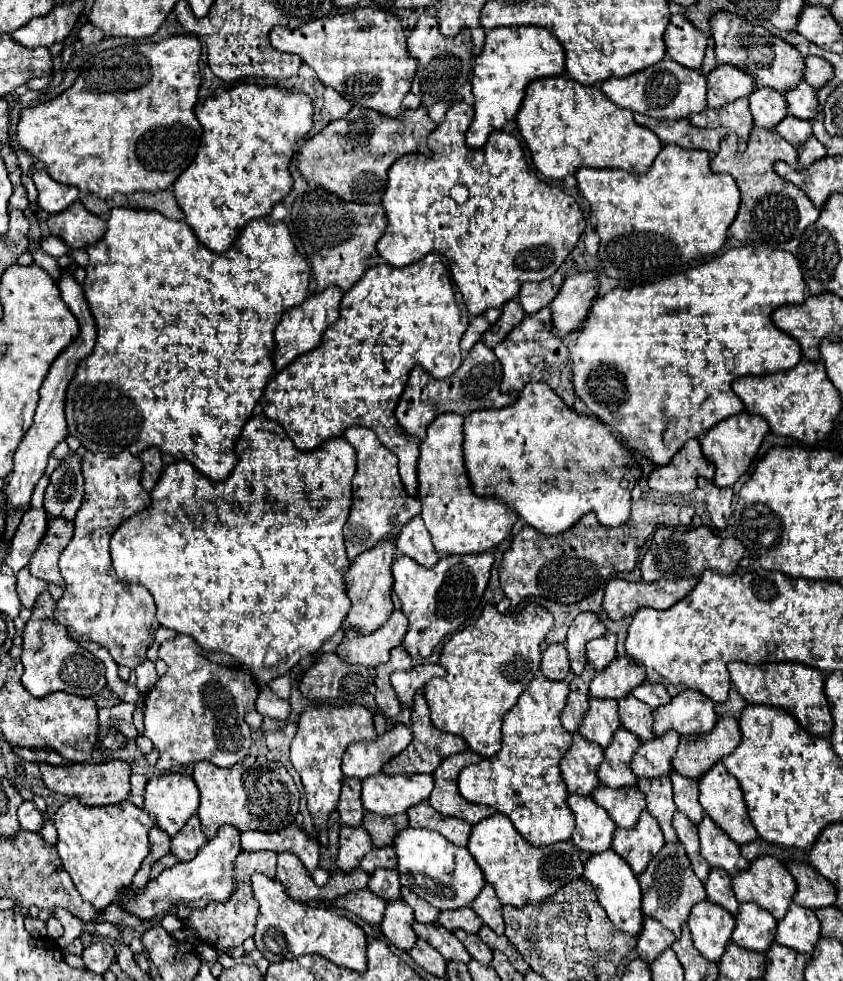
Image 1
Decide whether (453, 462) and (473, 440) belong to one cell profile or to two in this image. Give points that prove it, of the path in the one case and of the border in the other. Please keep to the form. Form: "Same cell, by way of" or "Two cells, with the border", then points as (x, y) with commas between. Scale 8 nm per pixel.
Two cells, with the border (465, 417), (463, 423), (463, 457), (468, 478), (471, 482), (472, 492), (480, 498), (495, 498), (503, 502), (510, 510), (514, 511), (514, 514)

